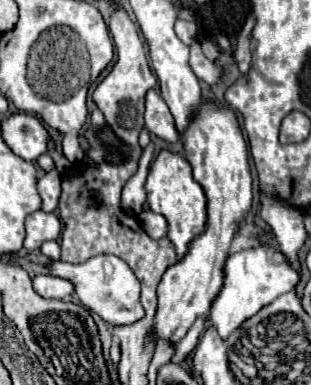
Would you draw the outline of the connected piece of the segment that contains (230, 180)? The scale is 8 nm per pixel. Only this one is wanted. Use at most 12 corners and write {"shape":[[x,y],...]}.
{"shape":[[207,102],[185,132],[205,230],[157,286],[153,340],[177,346],[219,296],[251,210],[247,144]]}

